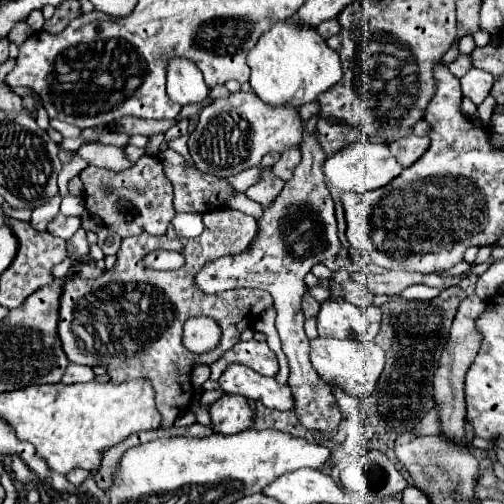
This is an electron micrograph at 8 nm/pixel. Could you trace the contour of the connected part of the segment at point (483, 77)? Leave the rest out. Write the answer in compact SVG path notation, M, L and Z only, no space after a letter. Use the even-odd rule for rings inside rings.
M471 68L463 78L461 78L461 90L463 96L471 98L477 106L489 96L493 86L493 76L489 72L483 72L479 68Z

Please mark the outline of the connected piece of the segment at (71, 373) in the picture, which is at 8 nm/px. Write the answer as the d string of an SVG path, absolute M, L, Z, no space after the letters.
M67 364L67 370L65 370L65 374L63 374L63 378L61 378L61 382L63 384L77 384L77 382L89 382L89 380L93 380L93 368L89 368L89 366L81 366L81 364Z

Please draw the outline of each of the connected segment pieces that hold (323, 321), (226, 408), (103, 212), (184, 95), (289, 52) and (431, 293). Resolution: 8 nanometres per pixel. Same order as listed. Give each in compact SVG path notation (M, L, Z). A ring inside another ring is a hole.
M323 302L317 314L319 336L351 340L367 332L369 322L363 318L361 310L349 302Z
M225 394L211 404L211 428L215 434L239 434L253 426L255 414L247 406L247 400L239 394Z
M143 156L137 160L133 168L127 172L111 172L97 166L89 166L79 174L85 186L85 206L89 212L101 216L103 224L117 232L121 238L137 236L137 234L165 234L171 218L175 216L173 210L173 184L163 172L161 160L155 156ZM101 184L113 188L109 196L101 190Z
M175 58L167 62L167 94L177 104L201 102L209 96L203 74L191 60Z
M277 22L265 32L255 48L247 56L251 68L251 90L269 106L301 108L307 102L315 102L321 92L327 92L343 76L339 54L331 50L315 28L295 26L289 22Z
M409 286L399 296L405 300L433 300L439 296L439 290L429 286Z

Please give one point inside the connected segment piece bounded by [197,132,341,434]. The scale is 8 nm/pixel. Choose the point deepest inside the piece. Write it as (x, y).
(298, 230)

